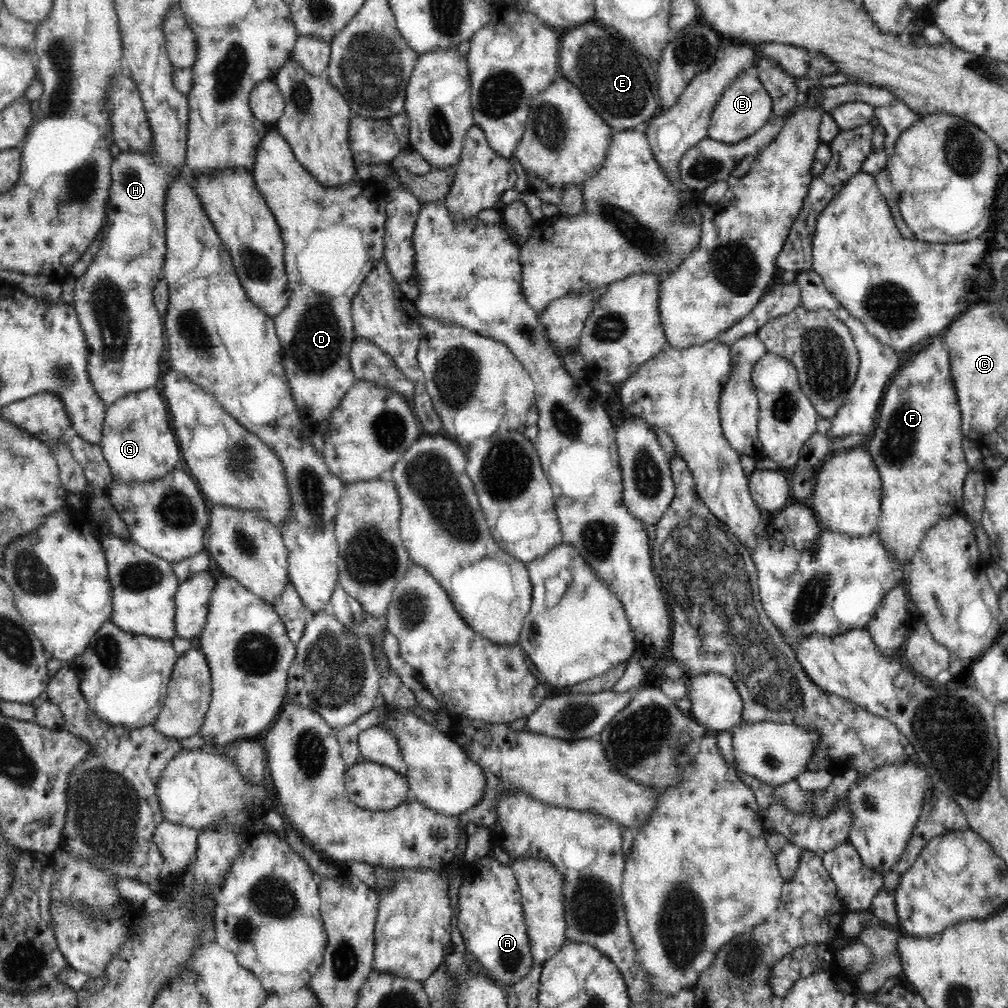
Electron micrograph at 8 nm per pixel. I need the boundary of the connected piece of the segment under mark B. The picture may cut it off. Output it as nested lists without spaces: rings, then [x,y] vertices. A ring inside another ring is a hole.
[[[754,71],[736,78],[714,106],[710,118],[708,137],[716,142],[730,145],[741,142],[759,132],[771,120],[773,102],[761,80]]]

